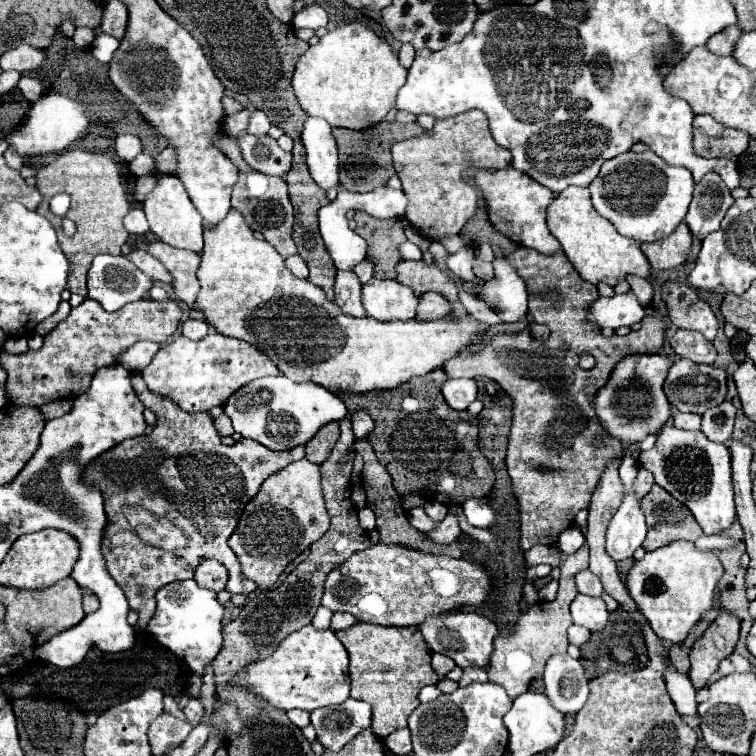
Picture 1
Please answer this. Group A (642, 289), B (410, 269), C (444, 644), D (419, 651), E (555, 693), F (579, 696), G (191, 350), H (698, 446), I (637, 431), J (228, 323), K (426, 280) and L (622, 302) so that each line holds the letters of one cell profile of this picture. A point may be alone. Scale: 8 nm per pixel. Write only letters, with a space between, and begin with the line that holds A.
A
B K
C
D
E F
G
H
I
J
L

